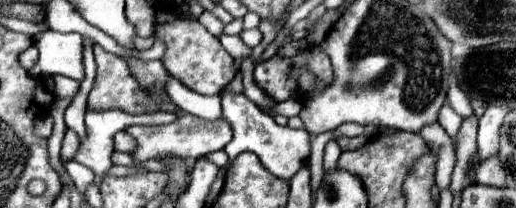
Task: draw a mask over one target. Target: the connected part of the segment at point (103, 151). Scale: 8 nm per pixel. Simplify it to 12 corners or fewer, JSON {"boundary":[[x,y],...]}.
{"boundary":[[120,109],[85,112],[88,137],[76,161],[96,183],[112,167],[114,133],[133,125],[173,122],[176,114],[130,115]]}

